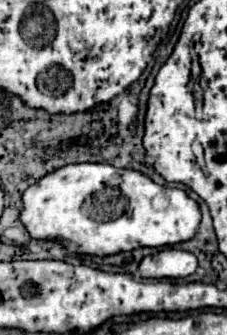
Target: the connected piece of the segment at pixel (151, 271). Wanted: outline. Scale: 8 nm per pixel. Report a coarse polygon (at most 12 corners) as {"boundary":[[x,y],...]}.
{"boundary":[[164,248],[140,262],[142,278],[194,274],[192,252]]}

